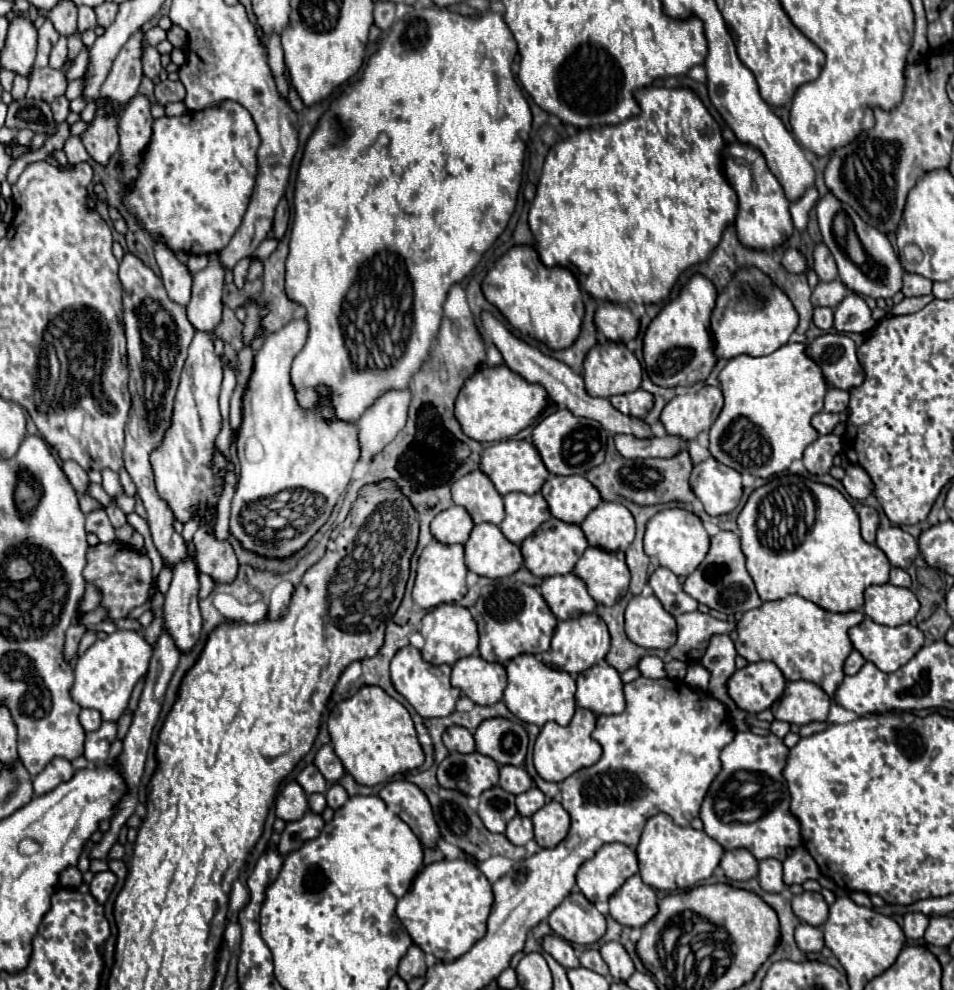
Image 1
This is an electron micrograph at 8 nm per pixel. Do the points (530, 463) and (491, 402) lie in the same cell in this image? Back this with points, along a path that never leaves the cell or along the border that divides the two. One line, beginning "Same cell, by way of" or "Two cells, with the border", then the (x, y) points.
Two cells, with the border (486, 445), (493, 444), (493, 442), (500, 442), (512, 438)

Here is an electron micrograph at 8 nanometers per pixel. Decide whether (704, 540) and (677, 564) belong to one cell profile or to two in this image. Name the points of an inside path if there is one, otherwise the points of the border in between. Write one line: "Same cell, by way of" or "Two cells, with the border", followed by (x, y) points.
Same cell, by way of (688, 543)

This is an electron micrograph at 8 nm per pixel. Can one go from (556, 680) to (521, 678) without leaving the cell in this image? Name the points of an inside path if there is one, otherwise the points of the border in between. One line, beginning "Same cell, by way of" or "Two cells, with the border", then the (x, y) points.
Same cell, by way of (556, 678)

